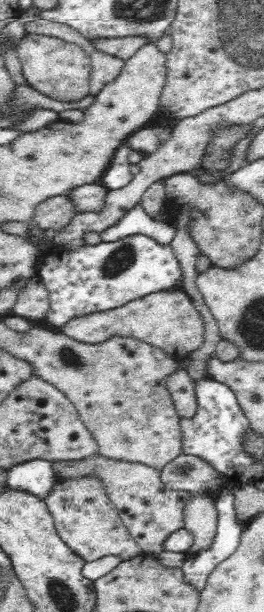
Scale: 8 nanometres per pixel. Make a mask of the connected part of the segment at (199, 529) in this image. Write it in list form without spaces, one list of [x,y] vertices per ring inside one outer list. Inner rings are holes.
[[[200,495],[197,501],[191,501],[184,511],[185,528],[192,536],[190,550],[200,553],[213,543],[217,531],[218,511],[213,495]]]

